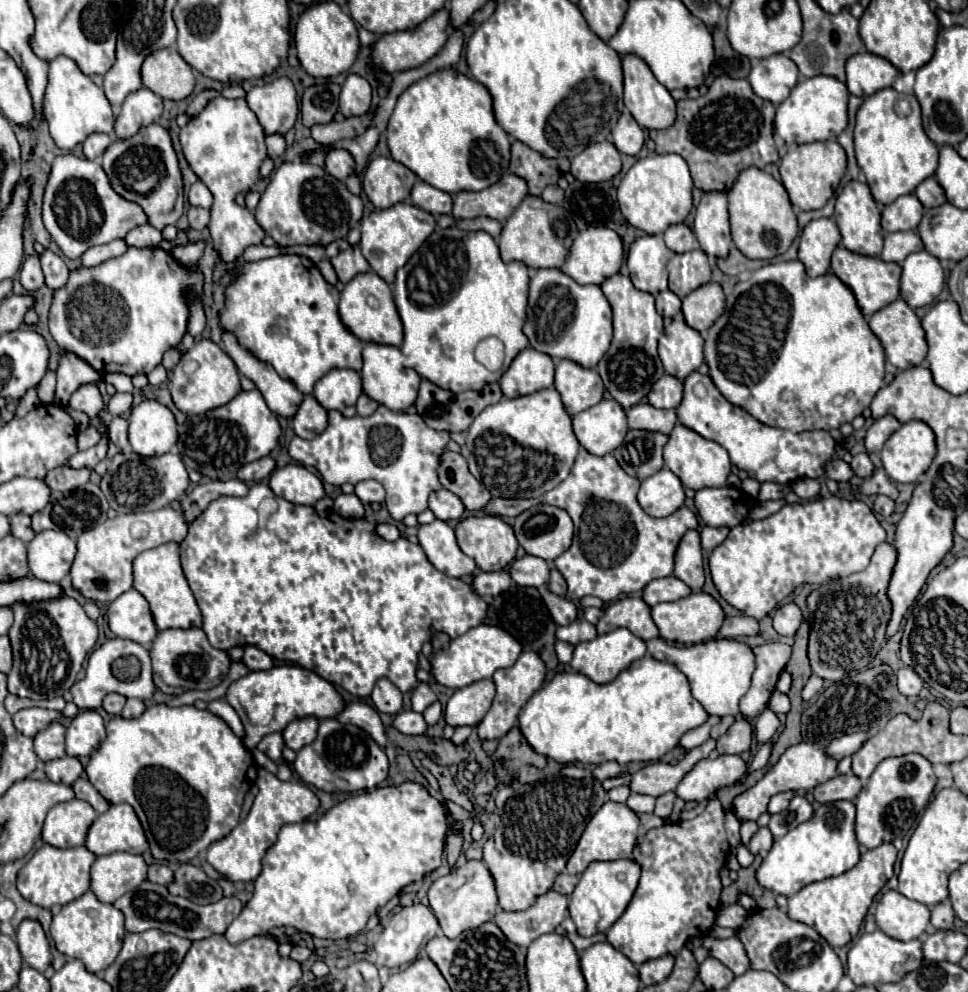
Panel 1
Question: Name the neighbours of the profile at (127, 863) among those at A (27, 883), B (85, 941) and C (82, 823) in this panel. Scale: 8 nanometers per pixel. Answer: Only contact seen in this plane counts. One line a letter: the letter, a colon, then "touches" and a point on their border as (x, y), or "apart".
A: touches (89, 873)
B: touches (98, 899)
C: apart

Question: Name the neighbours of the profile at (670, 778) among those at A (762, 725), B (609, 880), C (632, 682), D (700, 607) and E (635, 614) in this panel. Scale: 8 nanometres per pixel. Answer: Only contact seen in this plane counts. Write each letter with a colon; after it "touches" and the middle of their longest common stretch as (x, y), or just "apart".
A: apart
B: apart
C: touches (650, 762)
D: apart
E: apart

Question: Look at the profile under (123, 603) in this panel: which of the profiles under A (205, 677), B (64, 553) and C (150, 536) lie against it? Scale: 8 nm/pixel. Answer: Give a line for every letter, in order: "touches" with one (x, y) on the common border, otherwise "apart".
A: touches (154, 639)
B: apart
C: touches (120, 594)

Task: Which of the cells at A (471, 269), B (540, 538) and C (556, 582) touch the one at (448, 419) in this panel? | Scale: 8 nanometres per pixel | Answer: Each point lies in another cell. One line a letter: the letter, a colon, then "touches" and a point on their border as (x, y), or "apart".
A: touches (456, 392)
B: apart
C: apart

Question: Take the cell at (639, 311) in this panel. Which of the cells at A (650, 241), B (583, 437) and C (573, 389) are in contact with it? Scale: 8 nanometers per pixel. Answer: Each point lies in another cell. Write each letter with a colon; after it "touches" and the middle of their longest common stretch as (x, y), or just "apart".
A: touches (636, 287)
B: touches (619, 404)
C: touches (600, 378)

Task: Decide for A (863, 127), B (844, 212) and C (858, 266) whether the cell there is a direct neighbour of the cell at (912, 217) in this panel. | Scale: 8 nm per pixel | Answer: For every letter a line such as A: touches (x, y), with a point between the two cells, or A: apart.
A: touches (897, 198)
B: touches (880, 220)
C: apart

